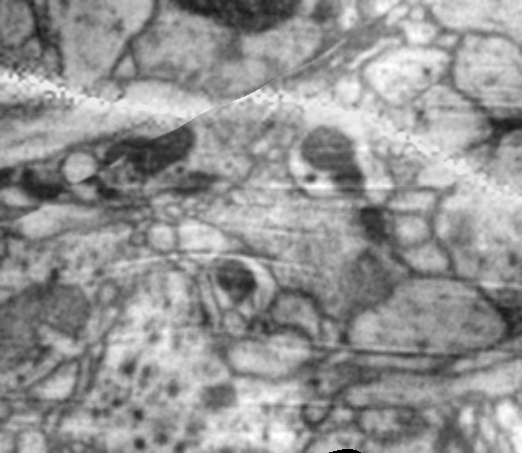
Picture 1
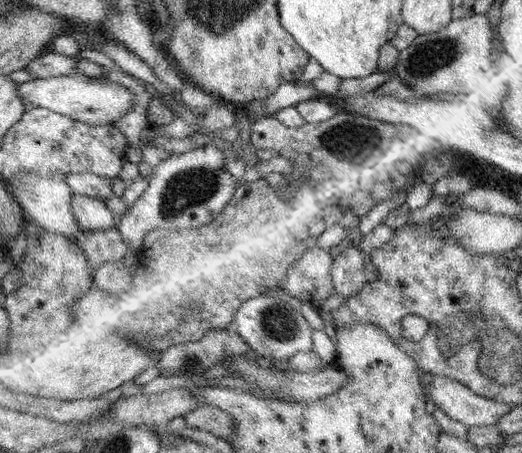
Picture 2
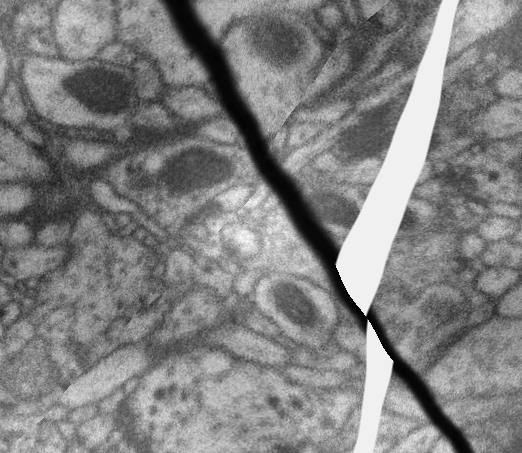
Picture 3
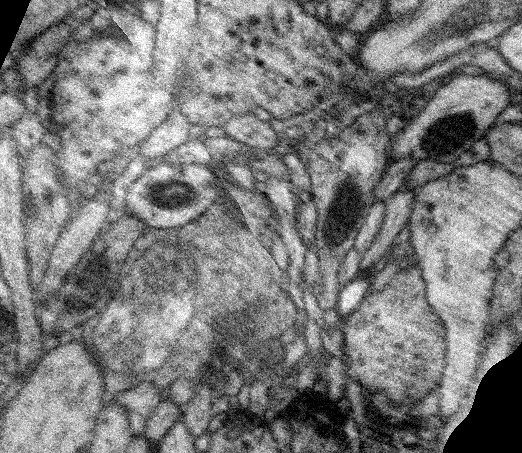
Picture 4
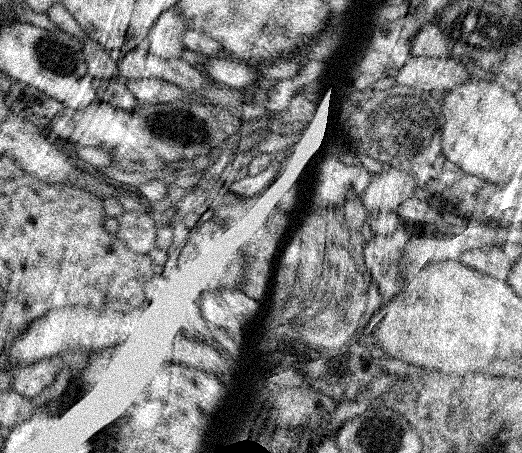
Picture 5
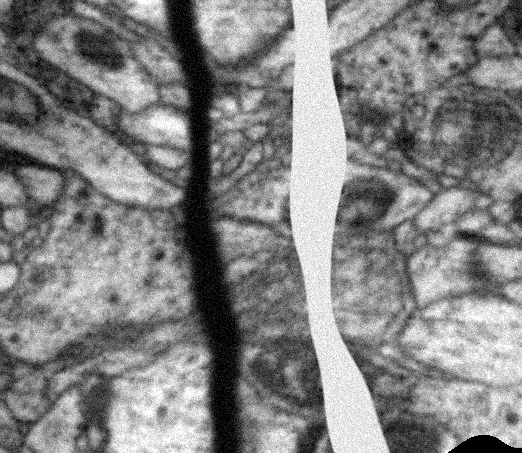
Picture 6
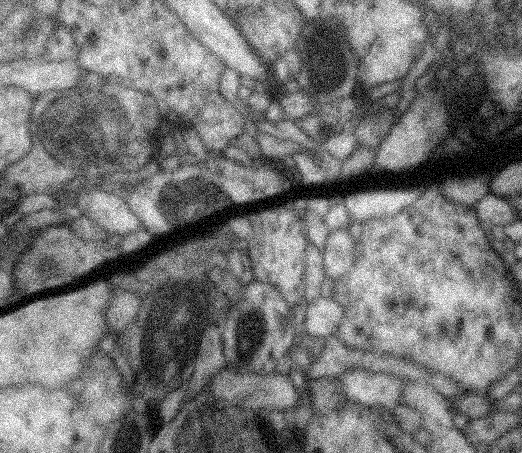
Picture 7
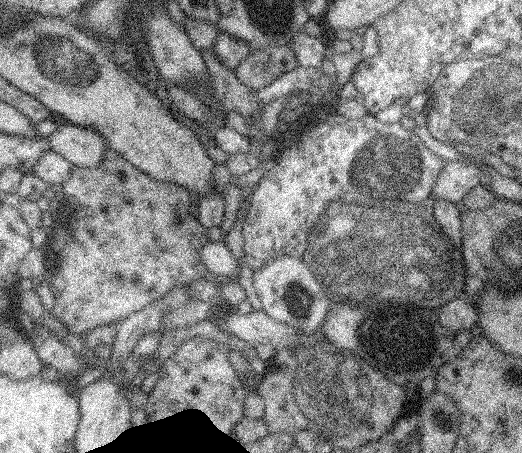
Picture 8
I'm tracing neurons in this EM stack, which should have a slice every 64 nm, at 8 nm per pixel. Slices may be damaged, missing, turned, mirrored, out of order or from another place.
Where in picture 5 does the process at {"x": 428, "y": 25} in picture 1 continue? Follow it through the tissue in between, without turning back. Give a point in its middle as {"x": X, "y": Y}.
{"x": 431, "y": 42}

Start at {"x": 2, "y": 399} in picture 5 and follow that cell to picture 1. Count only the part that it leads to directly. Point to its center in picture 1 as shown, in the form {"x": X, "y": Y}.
{"x": 161, "y": 403}

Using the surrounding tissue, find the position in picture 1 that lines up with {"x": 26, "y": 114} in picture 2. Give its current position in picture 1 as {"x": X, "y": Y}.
{"x": 454, "y": 87}

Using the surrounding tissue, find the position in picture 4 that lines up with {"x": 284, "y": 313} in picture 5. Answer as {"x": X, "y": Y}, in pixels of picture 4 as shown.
{"x": 145, "y": 283}

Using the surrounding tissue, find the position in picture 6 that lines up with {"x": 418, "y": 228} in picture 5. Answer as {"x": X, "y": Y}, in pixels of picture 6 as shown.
{"x": 476, "y": 240}

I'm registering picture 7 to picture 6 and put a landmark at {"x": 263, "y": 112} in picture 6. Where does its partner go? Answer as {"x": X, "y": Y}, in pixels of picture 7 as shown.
{"x": 245, "y": 116}

